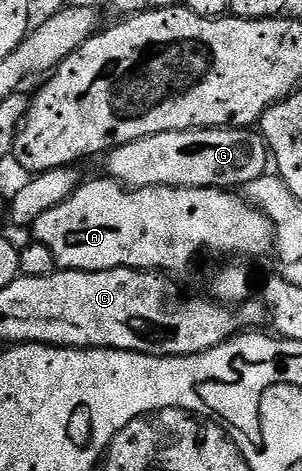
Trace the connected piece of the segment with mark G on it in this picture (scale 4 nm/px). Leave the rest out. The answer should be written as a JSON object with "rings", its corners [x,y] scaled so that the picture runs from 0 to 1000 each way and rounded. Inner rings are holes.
{"rings":[[[656,270],[649,278],[520,282],[351,323],[351,369],[424,401],[454,397],[732,397],[801,401],[891,355],[868,285],[785,270]]]}

